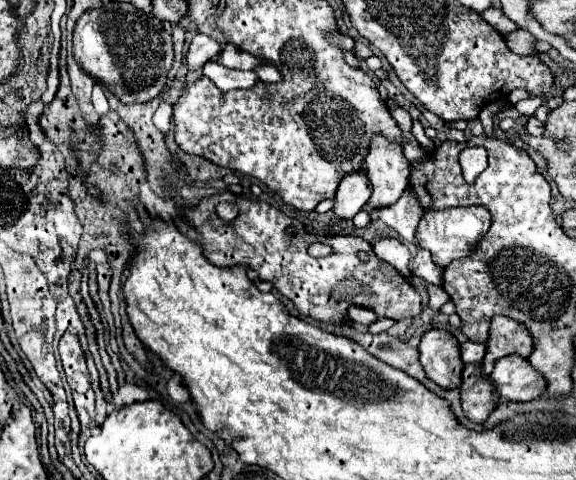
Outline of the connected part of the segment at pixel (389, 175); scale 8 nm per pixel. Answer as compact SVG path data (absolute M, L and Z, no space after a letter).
M376 137L370 141L370 155L366 155L366 173L372 183L372 197L368 201L368 211L376 207L386 207L398 201L398 197L408 187L410 165L402 153L398 141L386 141L386 137Z

